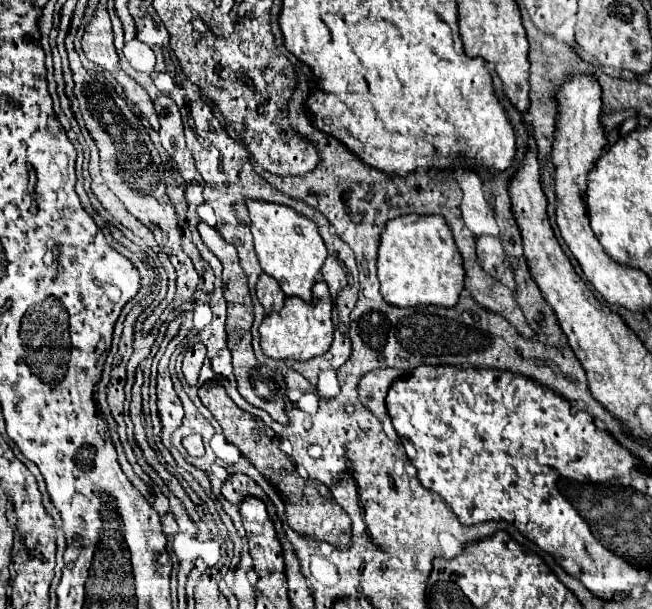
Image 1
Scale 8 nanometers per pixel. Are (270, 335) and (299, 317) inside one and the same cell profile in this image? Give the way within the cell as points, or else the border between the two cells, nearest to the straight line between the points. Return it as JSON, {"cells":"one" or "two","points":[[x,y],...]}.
{"cells":"one","points":[[288,321],[300,318]]}

